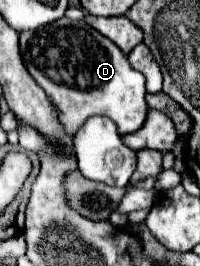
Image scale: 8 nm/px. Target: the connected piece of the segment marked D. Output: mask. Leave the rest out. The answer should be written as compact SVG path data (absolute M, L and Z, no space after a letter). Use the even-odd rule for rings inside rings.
M63 17L53 25L21 33L21 55L31 77L43 87L49 101L55 105L59 121L69 135L75 135L93 115L113 119L121 135L135 133L145 123L149 111L145 101L145 75L131 67L127 55L111 39L85 21ZM67 83L77 83L77 87Z

